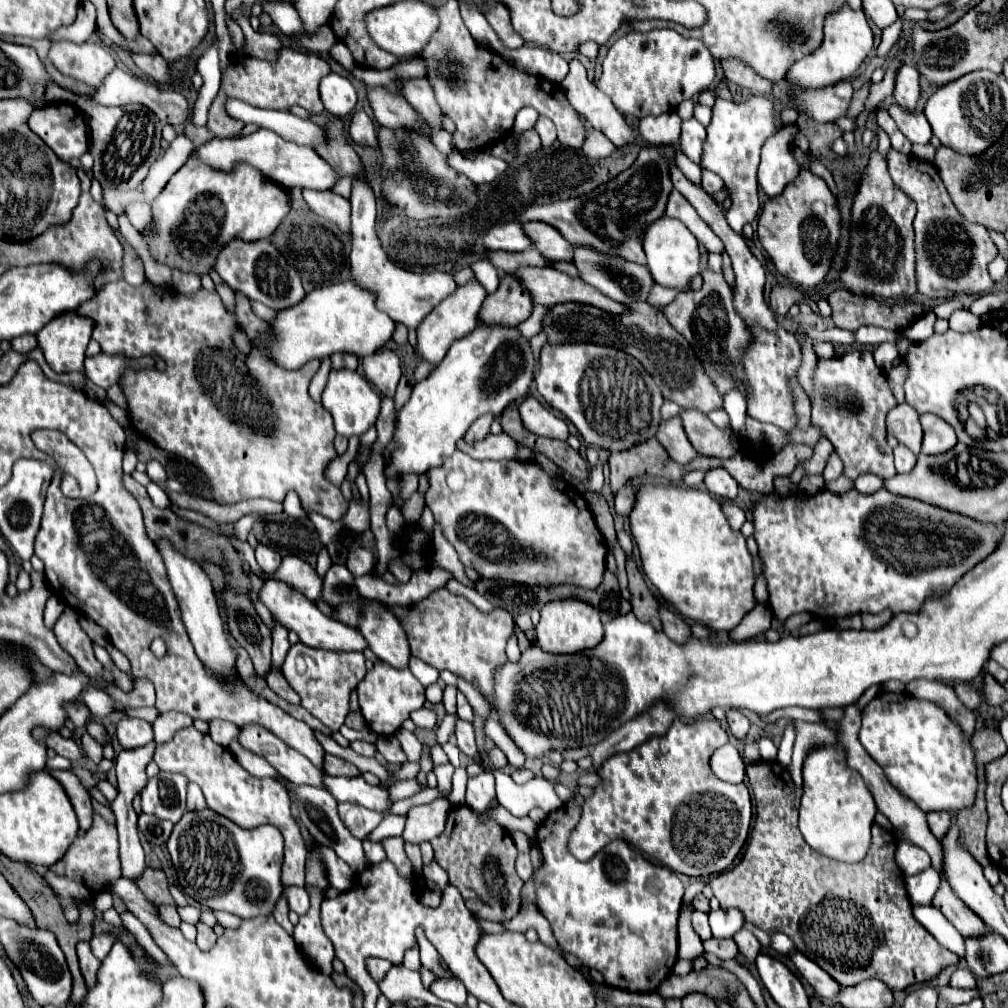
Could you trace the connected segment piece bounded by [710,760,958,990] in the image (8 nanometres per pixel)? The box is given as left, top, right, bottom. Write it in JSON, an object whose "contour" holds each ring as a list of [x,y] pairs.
{"contour":[[[764,760],[750,764],[750,766],[748,766],[748,782],[750,782],[750,786],[752,786],[754,800],[756,800],[756,818],[754,818],[756,822],[754,822],[754,830],[752,830],[752,834],[750,834],[750,842],[748,842],[748,846],[746,846],[746,850],[744,850],[744,858],[742,858],[736,866],[732,866],[732,868],[728,868],[728,870],[724,870],[724,872],[712,876],[712,880],[710,880],[714,898],[718,898],[720,908],[738,908],[738,910],[744,914],[744,920],[746,920],[746,922],[750,922],[750,924],[762,928],[764,932],[782,932],[782,934],[786,934],[786,936],[794,942],[796,950],[800,950],[800,952],[806,954],[810,960],[814,960],[814,962],[816,962],[822,970],[826,970],[840,986],[854,986],[854,984],[858,984],[858,982],[862,982],[862,980],[866,980],[866,978],[878,978],[878,980],[882,980],[886,986],[890,986],[892,990],[906,990],[908,986],[912,986],[912,984],[922,984],[922,982],[934,978],[940,970],[958,964],[958,956],[952,954],[950,950],[946,950],[942,944],[938,944],[938,940],[912,916],[912,904],[910,904],[908,894],[906,894],[906,888],[904,888],[904,874],[902,874],[902,870],[898,868],[898,864],[896,864],[896,860],[894,860],[894,852],[896,852],[898,840],[896,840],[896,836],[894,836],[892,832],[888,832],[888,830],[884,830],[882,826],[874,824],[874,826],[872,826],[872,846],[870,846],[870,850],[868,850],[868,856],[866,856],[862,862],[858,862],[858,864],[844,864],[844,862],[838,862],[838,860],[830,860],[830,858],[826,858],[826,856],[814,852],[814,850],[804,842],[804,838],[802,838],[802,834],[800,834],[800,830],[798,830],[798,804],[800,804],[802,788],[798,788],[796,784],[792,784],[792,778],[790,778],[788,770],[786,770],[782,764],[764,762]]]}

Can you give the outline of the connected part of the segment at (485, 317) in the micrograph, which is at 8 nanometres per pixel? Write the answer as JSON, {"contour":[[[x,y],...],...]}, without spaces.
{"contour":[[[504,274],[498,290],[488,294],[482,304],[480,324],[518,326],[532,314],[532,308],[534,304],[524,284],[520,284],[516,276]]]}

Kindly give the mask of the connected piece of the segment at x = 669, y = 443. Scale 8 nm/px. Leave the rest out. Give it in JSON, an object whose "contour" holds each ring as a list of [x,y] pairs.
{"contour":[[[680,416],[664,422],[660,426],[656,438],[666,448],[668,456],[672,456],[672,460],[676,460],[678,464],[688,464],[688,462],[692,462],[694,458],[700,456],[692,448],[692,444],[688,442],[688,438],[684,434],[684,428],[682,428],[682,422],[680,422]]]}

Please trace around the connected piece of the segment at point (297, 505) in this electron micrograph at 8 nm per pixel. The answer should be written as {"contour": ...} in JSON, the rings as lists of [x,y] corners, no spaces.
{"contour":[[[290,491],[283,502],[284,511],[290,517],[301,519],[305,517],[304,510],[302,508],[301,502],[298,495],[294,491]]]}

